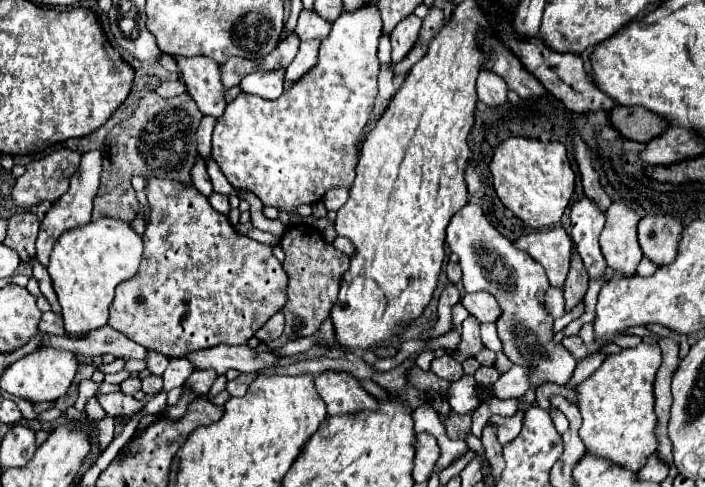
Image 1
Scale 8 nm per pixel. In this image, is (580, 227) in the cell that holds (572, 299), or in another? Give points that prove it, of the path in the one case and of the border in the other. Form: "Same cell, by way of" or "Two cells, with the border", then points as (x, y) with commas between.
Two cells, with the border (575, 251), (581, 256), (581, 259), (583, 260), (583, 265), (587, 270), (590, 280)

